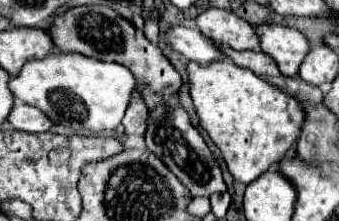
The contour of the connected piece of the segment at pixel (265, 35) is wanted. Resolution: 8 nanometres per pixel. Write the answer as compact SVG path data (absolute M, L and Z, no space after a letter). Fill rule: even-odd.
M262 24L256 28L260 48L272 56L284 76L296 76L304 56L310 52L306 36L294 28L282 24Z

